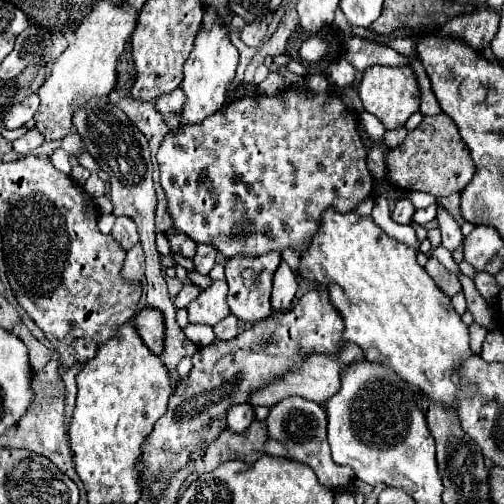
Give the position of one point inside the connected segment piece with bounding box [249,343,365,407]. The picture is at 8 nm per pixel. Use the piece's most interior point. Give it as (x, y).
(320, 377)

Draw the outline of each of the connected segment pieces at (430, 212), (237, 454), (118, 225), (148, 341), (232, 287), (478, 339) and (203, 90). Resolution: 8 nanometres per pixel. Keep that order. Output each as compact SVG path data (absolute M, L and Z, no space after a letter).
M429 205L427 209L417 209L417 211L415 211L415 217L413 217L413 223L425 225L425 223L433 221L435 215L437 215L437 205Z
M253 421L243 433L233 433L225 429L215 443L205 451L203 463L205 471L213 471L227 461L255 463L263 455L263 443L267 441L265 421Z
M117 217L111 235L115 237L115 241L117 241L125 251L129 251L131 247L135 247L135 245L139 243L137 227L135 227L135 223L133 223L129 217Z
M153 307L141 309L137 313L135 325L139 329L139 335L141 335L143 343L155 355L161 355L161 351L165 349L165 317L161 315L161 311L157 311Z
M267 253L267 255L255 257L255 259L235 257L235 259L227 261L225 275L227 275L227 283L229 283L229 309L237 319L255 323L271 313L271 303L269 303L271 279L273 279L275 269L279 267L279 261L281 261L279 253Z
M473 321L471 327L469 327L469 331L471 331L471 347L473 347L475 353L479 353L481 351L481 345L483 345L483 339L487 337L487 333L491 329L487 329L487 327L483 327L483 325L479 325L479 323Z
M217 19L217 23L213 23L209 31L205 29L199 31L195 39L195 47L185 63L185 79L181 83L181 89L185 93L185 103L181 111L181 127L197 125L225 105L227 85L235 79L237 63L239 63L239 51L233 47L233 43L227 37L225 19Z

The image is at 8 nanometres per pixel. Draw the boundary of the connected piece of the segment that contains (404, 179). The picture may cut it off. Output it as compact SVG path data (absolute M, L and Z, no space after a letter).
M445 113L425 117L417 129L409 131L405 141L391 149L389 155L389 175L387 179L407 191L427 191L431 195L445 197L451 193L461 193L475 175L475 163L471 153L461 139L453 119Z

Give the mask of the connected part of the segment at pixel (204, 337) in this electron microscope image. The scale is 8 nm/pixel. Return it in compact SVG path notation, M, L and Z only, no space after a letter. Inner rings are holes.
M187 325L183 331L195 345L201 345L201 347L215 341L215 331L211 325Z

